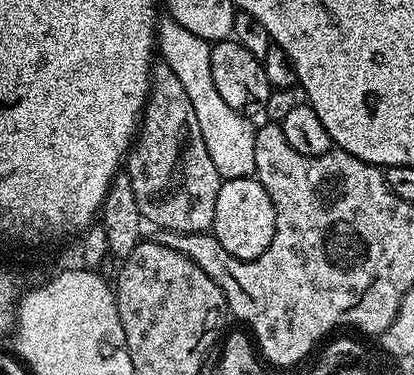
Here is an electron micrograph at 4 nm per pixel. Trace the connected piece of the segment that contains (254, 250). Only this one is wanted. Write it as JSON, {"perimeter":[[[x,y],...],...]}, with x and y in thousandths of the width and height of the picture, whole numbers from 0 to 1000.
{"perimeter":[[[594,464],[587,475],[536,477],[534,504],[519,528],[519,581],[514,584],[512,627],[558,677],[580,693],[614,693],[655,656],[655,635],[664,635],[664,549],[645,517],[638,488]]]}

